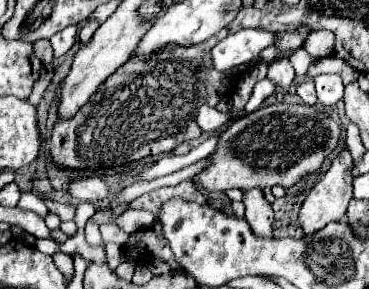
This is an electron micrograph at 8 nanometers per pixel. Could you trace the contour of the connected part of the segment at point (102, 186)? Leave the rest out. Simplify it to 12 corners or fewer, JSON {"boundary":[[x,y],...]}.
{"boundary":[[99,176],[73,180],[67,192],[75,200],[97,202],[107,196]]}

